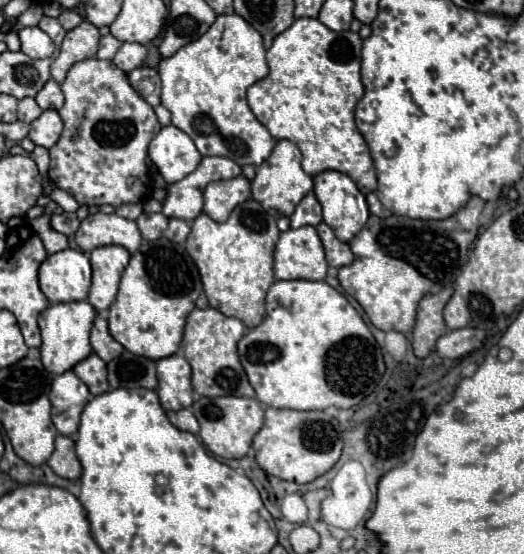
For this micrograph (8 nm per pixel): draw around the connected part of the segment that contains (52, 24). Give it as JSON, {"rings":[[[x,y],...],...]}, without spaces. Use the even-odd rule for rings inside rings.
{"rings":[[[44,16],[44,18],[40,20],[40,28],[52,38],[52,42],[54,42],[54,46],[56,46],[56,52],[58,52],[62,40],[64,40],[64,36],[66,36],[66,30],[60,26],[60,22],[58,22],[56,18],[50,18],[50,16]]]}

